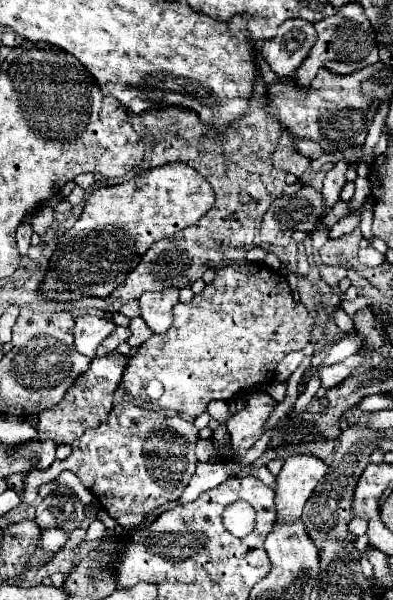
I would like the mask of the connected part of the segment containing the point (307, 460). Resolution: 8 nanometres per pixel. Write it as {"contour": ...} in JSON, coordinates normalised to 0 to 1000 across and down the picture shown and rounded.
{"contour":[[[738,758],[707,788],[702,868],[748,868],[768,858],[774,838],[830,792],[835,775],[799,758]]]}

